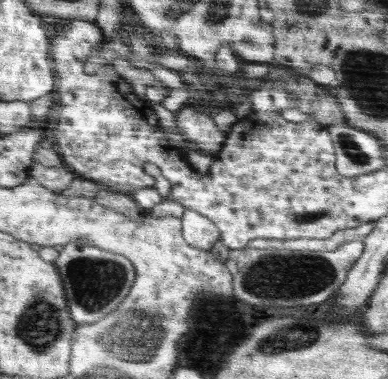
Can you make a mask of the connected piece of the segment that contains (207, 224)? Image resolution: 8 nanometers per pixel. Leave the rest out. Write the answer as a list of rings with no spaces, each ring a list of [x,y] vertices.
[[[185,207],[181,219],[184,240],[190,246],[210,251],[212,245],[220,240],[220,231],[217,226],[199,212]]]

